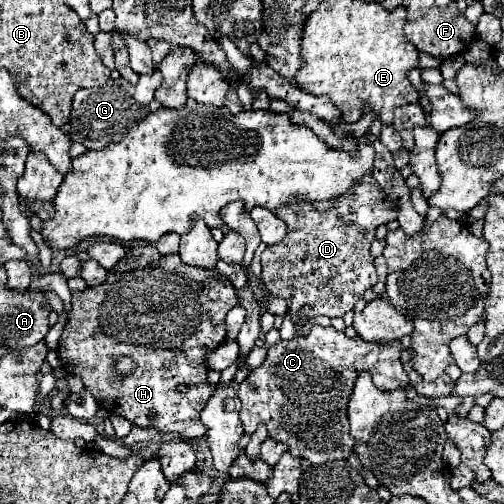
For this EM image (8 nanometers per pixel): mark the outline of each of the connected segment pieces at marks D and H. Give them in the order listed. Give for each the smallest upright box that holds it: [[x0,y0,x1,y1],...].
[[261,176,397,322],[57,244,239,440]]

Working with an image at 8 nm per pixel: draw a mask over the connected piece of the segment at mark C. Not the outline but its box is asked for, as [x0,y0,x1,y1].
[237,326,409,464]

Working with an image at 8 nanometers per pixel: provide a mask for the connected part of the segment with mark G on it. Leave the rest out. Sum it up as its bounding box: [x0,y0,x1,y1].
[69,68,161,148]

